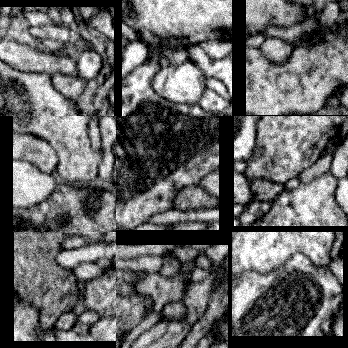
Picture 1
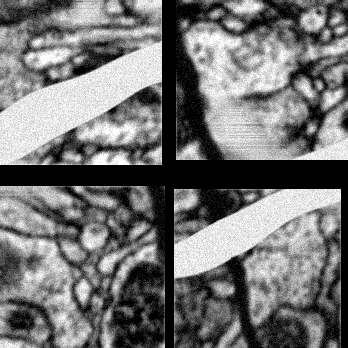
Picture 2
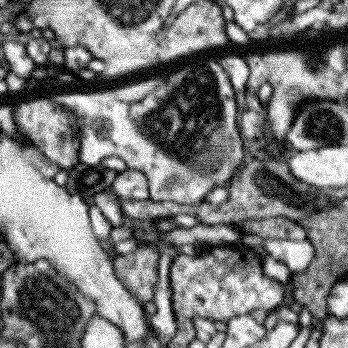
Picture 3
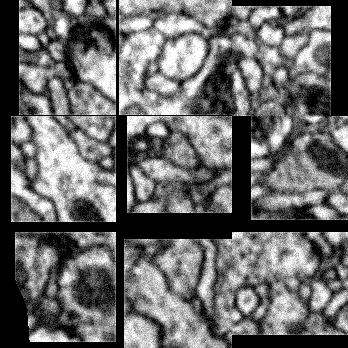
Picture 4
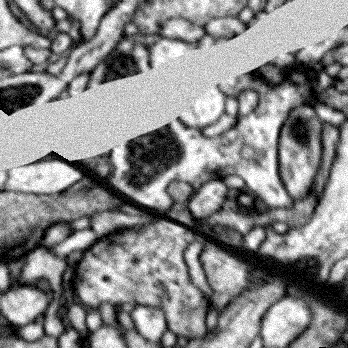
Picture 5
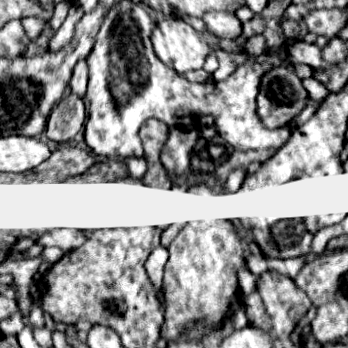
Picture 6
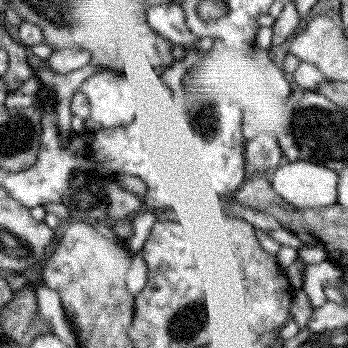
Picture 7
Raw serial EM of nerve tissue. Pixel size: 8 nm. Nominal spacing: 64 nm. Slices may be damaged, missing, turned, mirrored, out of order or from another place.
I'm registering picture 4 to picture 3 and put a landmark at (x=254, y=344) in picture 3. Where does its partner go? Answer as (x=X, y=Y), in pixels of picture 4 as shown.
(x=293, y=309)

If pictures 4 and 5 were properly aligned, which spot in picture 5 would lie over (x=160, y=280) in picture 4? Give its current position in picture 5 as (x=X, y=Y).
(x=251, y=276)

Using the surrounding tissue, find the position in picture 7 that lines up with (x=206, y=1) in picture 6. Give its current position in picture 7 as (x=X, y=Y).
(x=90, y=43)

